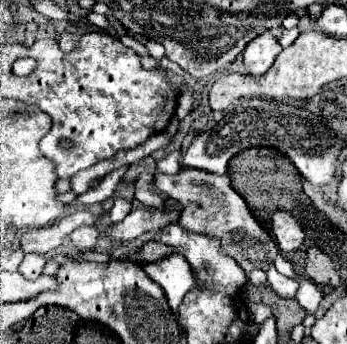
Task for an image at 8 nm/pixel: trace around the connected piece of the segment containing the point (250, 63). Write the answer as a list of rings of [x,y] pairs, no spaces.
[[[266,30],[258,38],[254,38],[244,50],[244,66],[246,66],[248,74],[252,74],[252,76],[266,74],[272,68],[276,56],[280,52],[282,52],[282,46],[278,44],[276,36],[270,30]]]

